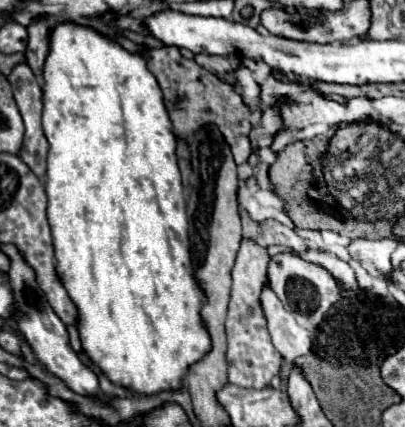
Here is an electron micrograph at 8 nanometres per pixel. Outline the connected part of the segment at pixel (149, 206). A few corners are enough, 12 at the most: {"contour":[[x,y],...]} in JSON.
{"contour":[[48,35],[56,273],[138,395],[210,353],[146,59]]}

